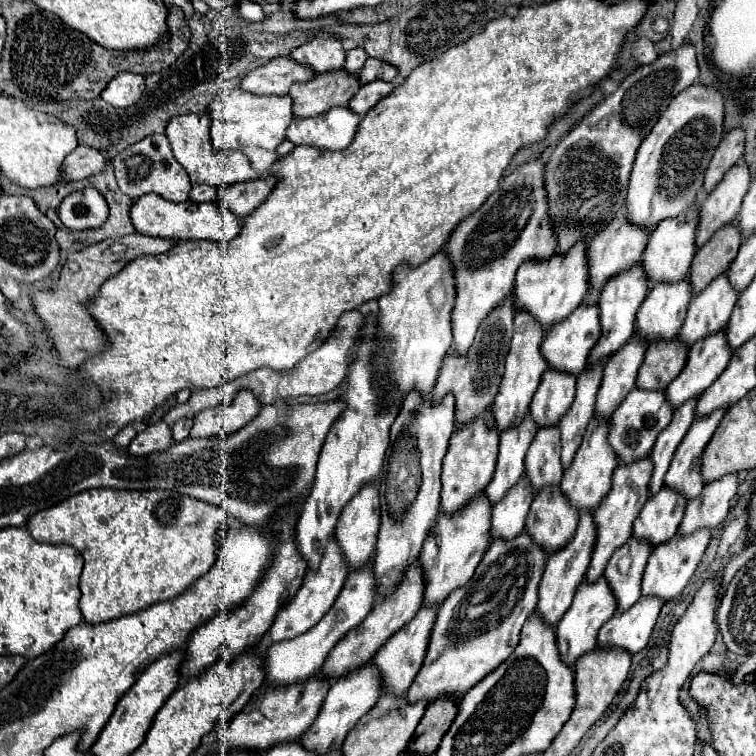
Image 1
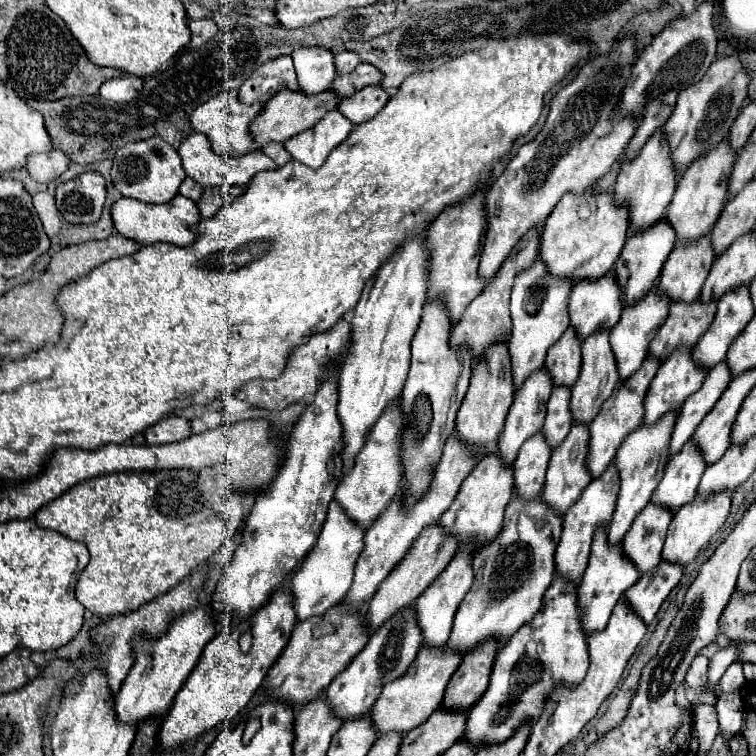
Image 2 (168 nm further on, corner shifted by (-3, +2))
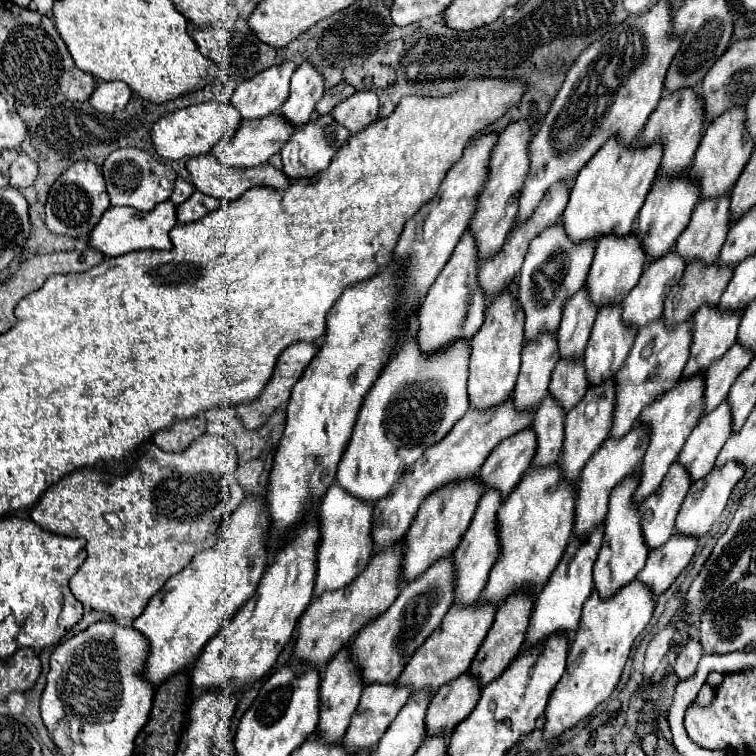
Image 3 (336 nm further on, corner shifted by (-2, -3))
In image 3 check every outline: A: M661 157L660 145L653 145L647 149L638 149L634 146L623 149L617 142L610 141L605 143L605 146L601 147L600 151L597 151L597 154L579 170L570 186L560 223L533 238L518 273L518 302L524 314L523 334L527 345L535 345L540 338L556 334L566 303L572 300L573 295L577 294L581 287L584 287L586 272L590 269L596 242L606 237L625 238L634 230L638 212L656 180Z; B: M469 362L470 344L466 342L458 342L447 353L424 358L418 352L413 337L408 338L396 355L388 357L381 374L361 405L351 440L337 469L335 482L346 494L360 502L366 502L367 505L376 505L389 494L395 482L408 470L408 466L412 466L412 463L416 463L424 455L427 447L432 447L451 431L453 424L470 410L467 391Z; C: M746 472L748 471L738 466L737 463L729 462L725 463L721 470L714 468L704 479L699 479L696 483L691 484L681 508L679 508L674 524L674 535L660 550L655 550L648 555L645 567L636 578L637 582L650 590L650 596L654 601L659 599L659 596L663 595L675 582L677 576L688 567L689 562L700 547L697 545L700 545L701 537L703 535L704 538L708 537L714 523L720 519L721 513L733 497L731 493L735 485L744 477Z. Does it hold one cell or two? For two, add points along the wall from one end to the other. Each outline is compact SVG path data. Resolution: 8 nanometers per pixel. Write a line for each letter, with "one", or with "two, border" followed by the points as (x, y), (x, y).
A: two, border (560, 222), (561, 228), (571, 244), (581, 245), (592, 241), (595, 242)
B: one
C: two, border (674, 534), (692, 537), (699, 541)

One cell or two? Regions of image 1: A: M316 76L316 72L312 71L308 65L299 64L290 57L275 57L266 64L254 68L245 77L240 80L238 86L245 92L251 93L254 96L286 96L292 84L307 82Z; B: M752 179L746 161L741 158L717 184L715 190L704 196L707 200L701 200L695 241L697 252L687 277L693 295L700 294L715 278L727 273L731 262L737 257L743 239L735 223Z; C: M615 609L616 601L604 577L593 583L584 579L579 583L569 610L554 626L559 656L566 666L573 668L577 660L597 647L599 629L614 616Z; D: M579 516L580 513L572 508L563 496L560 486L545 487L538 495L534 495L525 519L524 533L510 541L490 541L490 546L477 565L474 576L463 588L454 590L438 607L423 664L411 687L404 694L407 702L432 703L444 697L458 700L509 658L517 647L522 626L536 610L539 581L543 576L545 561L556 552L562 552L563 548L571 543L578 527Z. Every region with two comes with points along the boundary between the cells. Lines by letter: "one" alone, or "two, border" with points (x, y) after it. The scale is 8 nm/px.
A: one
B: two, border (734, 224), (721, 227), (697, 249)
C: one
D: two, border (524, 533), (534, 544), (547, 556)

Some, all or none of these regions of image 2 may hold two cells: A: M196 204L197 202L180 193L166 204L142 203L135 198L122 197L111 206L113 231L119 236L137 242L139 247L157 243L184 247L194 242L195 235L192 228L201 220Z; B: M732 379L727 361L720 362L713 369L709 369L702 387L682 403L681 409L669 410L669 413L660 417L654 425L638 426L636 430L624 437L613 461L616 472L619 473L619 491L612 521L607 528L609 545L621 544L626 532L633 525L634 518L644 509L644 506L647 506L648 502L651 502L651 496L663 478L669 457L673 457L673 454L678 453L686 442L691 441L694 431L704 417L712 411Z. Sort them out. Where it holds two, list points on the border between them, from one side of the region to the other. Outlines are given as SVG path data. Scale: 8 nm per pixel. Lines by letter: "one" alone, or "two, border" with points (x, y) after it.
A: one
B: two, border (679, 409), (670, 432), (667, 448), (669, 456)

